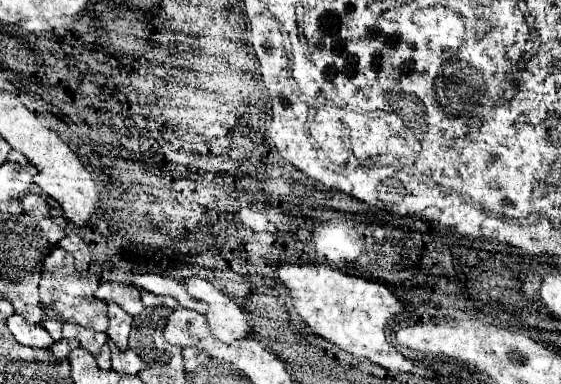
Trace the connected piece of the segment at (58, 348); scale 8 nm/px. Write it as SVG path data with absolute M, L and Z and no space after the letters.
M62 339L62 341L56 341L56 343L50 347L50 351L54 353L54 357L56 357L56 359L66 359L66 357L68 357L68 353L70 353L74 347L76 347L76 345L74 345L74 341Z

